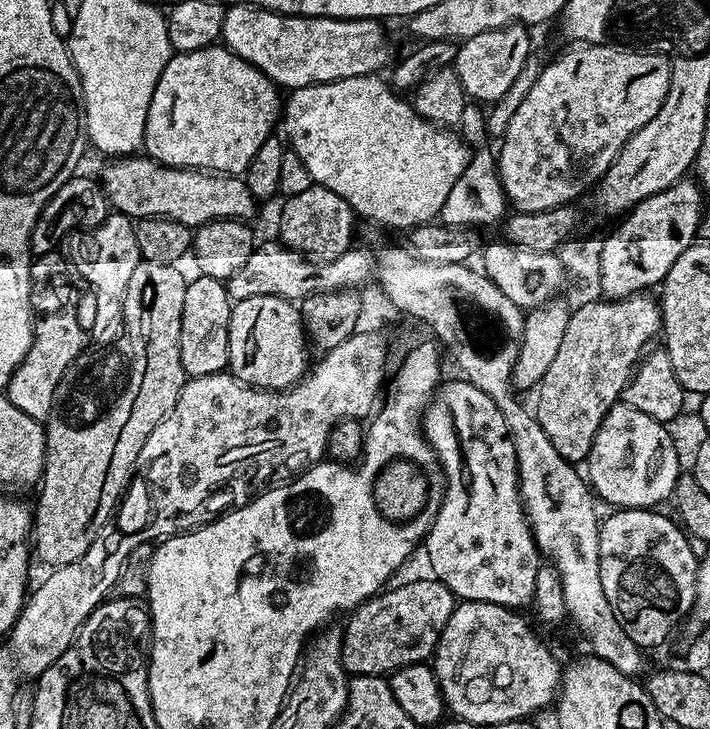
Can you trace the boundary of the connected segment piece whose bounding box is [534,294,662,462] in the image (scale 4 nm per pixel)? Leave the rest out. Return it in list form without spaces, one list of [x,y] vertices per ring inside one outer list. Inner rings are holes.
[[[637,294],[634,296],[623,296],[620,300],[601,298],[590,302],[589,305],[569,315],[568,321],[566,322],[566,334],[562,334],[562,346],[558,346],[558,354],[554,358],[554,362],[550,362],[550,370],[546,370],[546,374],[540,379],[538,391],[535,393],[535,395],[537,394],[536,408],[534,407],[534,415],[538,418],[542,430],[546,430],[546,435],[550,437],[550,443],[554,445],[554,450],[558,450],[558,454],[562,454],[562,458],[573,462],[587,461],[590,450],[594,446],[594,434],[598,434],[598,426],[602,426],[602,418],[606,418],[609,410],[623,397],[624,387],[632,380],[633,372],[636,371],[642,357],[645,355],[646,349],[649,347],[647,344],[655,336],[657,339],[661,335],[660,305],[653,297],[651,300],[648,296],[651,295]]]

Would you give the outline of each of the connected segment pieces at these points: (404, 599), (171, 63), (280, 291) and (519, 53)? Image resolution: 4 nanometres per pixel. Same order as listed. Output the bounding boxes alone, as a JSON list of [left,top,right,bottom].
[[342,579,458,677],[142,46,281,174],[226,239,374,302],[454,24,533,102]]

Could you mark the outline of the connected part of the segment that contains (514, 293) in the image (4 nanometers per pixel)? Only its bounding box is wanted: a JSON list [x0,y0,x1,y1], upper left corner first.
[480,240,566,310]

